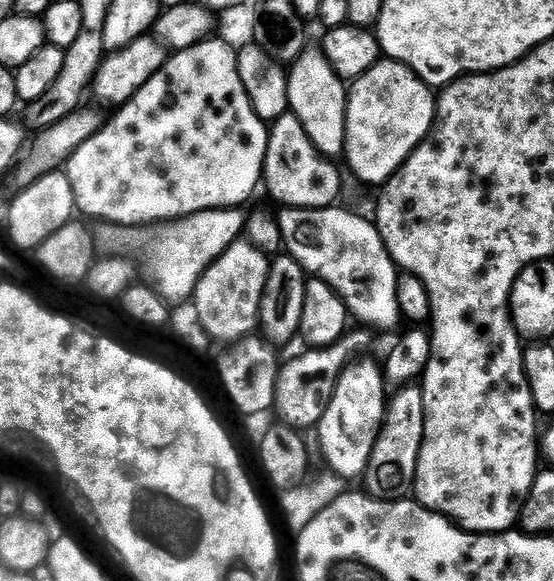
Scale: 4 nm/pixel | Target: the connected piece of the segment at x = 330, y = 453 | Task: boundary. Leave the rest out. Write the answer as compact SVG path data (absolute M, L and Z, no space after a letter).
M357 362L341 375L335 394L323 414L315 433L321 439L321 452L325 460L345 480L353 480L370 471L377 439L385 427L387 411L387 377L380 367Z

